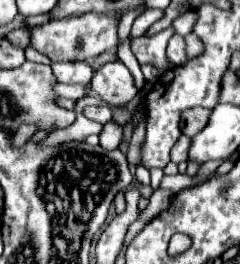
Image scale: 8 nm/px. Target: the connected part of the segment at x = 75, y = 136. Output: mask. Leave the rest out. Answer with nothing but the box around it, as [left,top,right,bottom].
[46,114,103,142]

